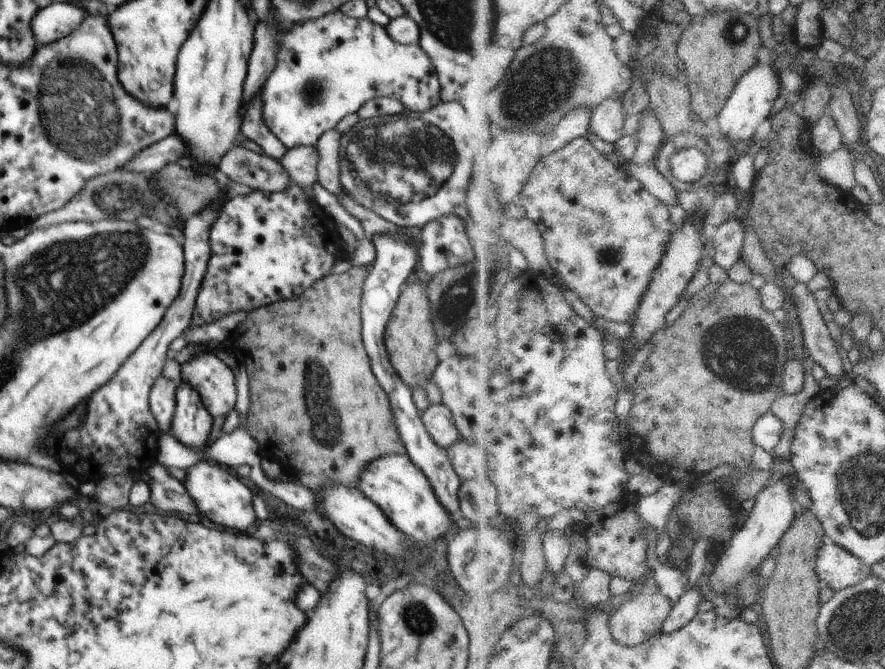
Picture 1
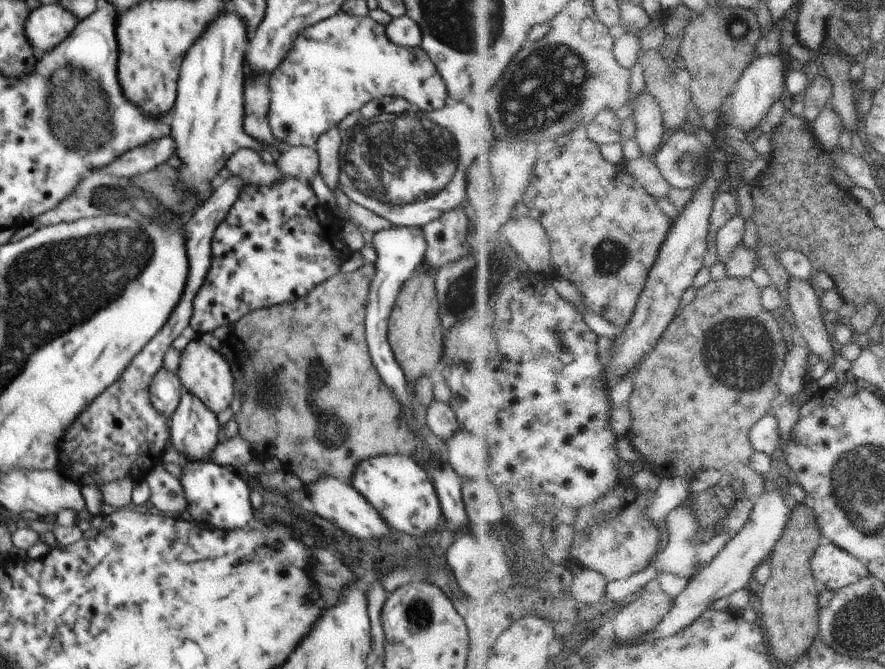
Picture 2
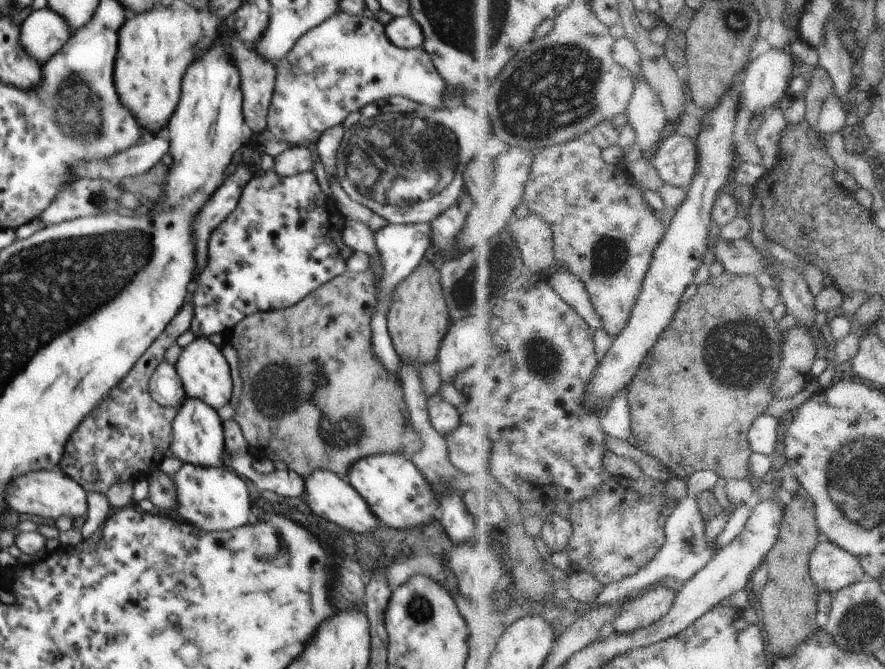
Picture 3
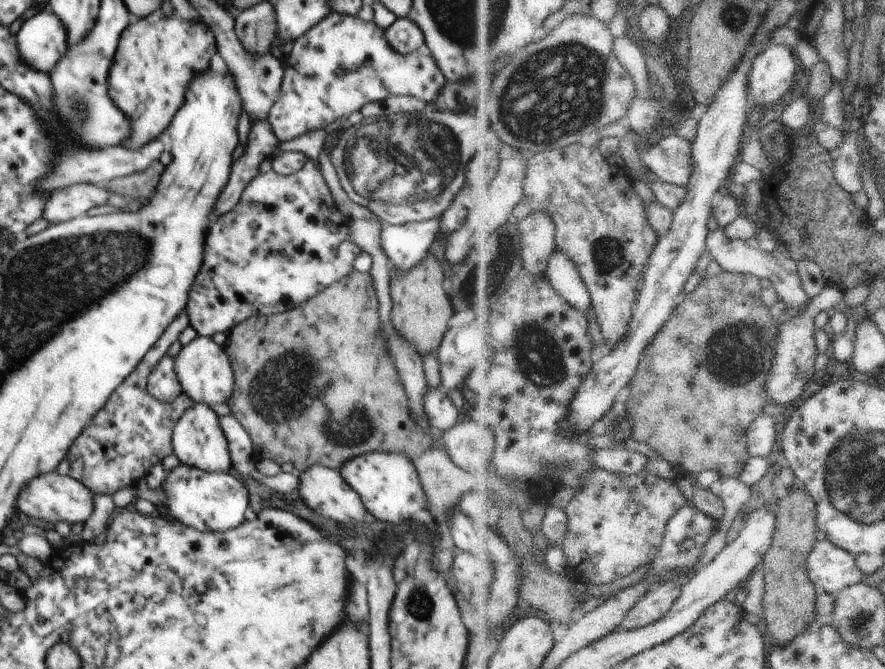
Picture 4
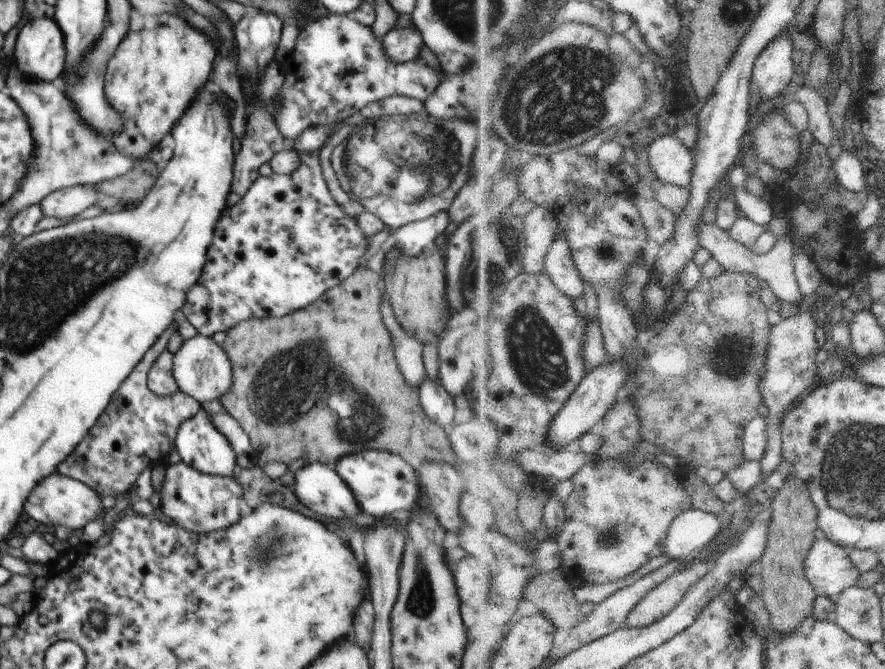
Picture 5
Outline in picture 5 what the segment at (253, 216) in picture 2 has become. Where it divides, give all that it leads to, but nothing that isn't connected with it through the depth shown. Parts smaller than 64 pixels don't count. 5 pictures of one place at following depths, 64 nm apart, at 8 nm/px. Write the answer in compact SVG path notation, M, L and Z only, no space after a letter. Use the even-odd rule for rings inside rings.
M300 151L298 157L300 158L299 167L296 167L292 174L277 175L272 173L268 177L260 175L252 183L242 200L234 206L227 206L218 219L200 278L188 289L187 299L180 310L182 316L187 318L201 335L212 337L216 332L229 331L242 321L283 317L291 312L306 308L318 300L327 290L346 280L360 266L363 256L366 254L366 248L369 246L369 238L356 225L357 218L350 215L346 216L343 208L332 198L324 180L318 152Z

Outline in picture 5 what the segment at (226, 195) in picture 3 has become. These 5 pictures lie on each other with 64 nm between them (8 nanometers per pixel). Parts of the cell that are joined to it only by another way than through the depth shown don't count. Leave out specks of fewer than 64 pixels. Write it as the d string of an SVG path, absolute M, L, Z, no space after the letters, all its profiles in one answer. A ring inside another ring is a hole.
M250 104L250 108L252 108L252 112L248 114L248 120L246 120L246 132L241 138L240 151L235 156L233 164L233 179L227 196L228 207L234 206L242 200L252 183L260 176L258 168L262 164L269 163L277 152L289 147L289 143L281 135L271 112L265 107L265 104Z

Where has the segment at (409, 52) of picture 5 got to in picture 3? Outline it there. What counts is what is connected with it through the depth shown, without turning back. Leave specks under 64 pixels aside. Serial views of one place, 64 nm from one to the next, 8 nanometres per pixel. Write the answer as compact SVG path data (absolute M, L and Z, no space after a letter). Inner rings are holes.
M410 16L393 17L384 26L386 36L392 44L401 49L415 49L423 46L424 35L420 25Z

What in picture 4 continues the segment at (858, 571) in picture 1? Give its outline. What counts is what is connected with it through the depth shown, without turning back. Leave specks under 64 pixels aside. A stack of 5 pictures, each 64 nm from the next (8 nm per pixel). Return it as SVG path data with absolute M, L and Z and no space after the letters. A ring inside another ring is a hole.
M828 538L815 546L809 560L809 571L818 586L823 586L826 593L837 596L844 589L865 581L866 576L857 556Z

